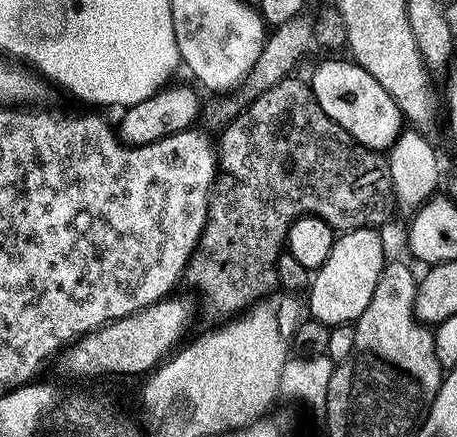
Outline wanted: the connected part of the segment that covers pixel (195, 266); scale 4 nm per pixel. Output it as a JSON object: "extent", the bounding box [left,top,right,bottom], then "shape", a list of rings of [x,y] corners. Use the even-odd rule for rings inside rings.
{"extent":[184,76,396,312],"shape":[[[298,76],[288,77],[280,84],[276,84],[268,89],[263,95],[235,115],[230,122],[227,122],[221,133],[223,133],[222,139],[217,139],[216,142],[218,173],[210,196],[210,203],[208,204],[206,223],[202,229],[198,247],[194,249],[190,263],[186,265],[184,275],[185,285],[195,286],[206,297],[207,304],[214,310],[241,312],[253,306],[255,302],[275,293],[278,286],[276,264],[278,263],[278,258],[284,252],[290,226],[297,218],[303,218],[305,214],[315,214],[315,216],[322,218],[329,226],[334,227],[335,231],[345,232],[348,230],[381,227],[381,222],[388,221],[390,213],[395,213],[396,201],[392,176],[389,174],[387,155],[377,150],[370,150],[364,144],[357,142],[348,132],[344,132],[344,128],[340,128],[340,124],[336,124],[336,120],[332,120],[332,116],[328,116],[328,112],[324,112],[324,108],[320,108],[320,104],[314,98],[309,85],[303,79],[301,82]]]}

